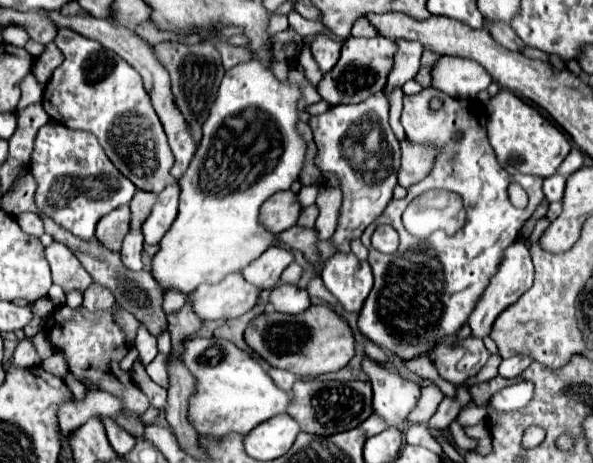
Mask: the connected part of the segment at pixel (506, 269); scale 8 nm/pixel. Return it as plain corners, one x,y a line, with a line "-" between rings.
518,239
516,245
512,245
512,249
508,249
508,257
504,257
504,265
500,265
500,269
496,271
496,277
492,277
488,289
484,291
484,297
480,299
480,305
476,305
476,309
472,311
472,317
468,319
468,325
472,329
472,337
478,337
478,339
488,337
496,317
506,307
516,303
532,287
532,283
534,283
534,265
532,265
528,247
524,245
522,239

